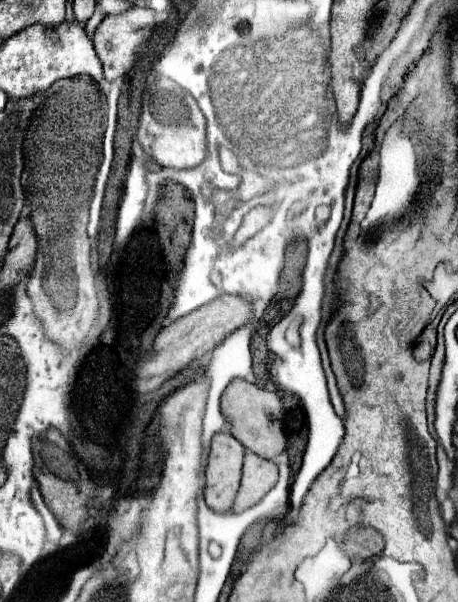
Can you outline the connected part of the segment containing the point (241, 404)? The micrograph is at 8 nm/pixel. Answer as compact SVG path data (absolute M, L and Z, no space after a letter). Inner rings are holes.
M236 379L224 391L220 409L228 417L230 433L250 451L264 459L272 459L286 449L286 437L282 433L282 401L276 391L268 391L246 379Z

